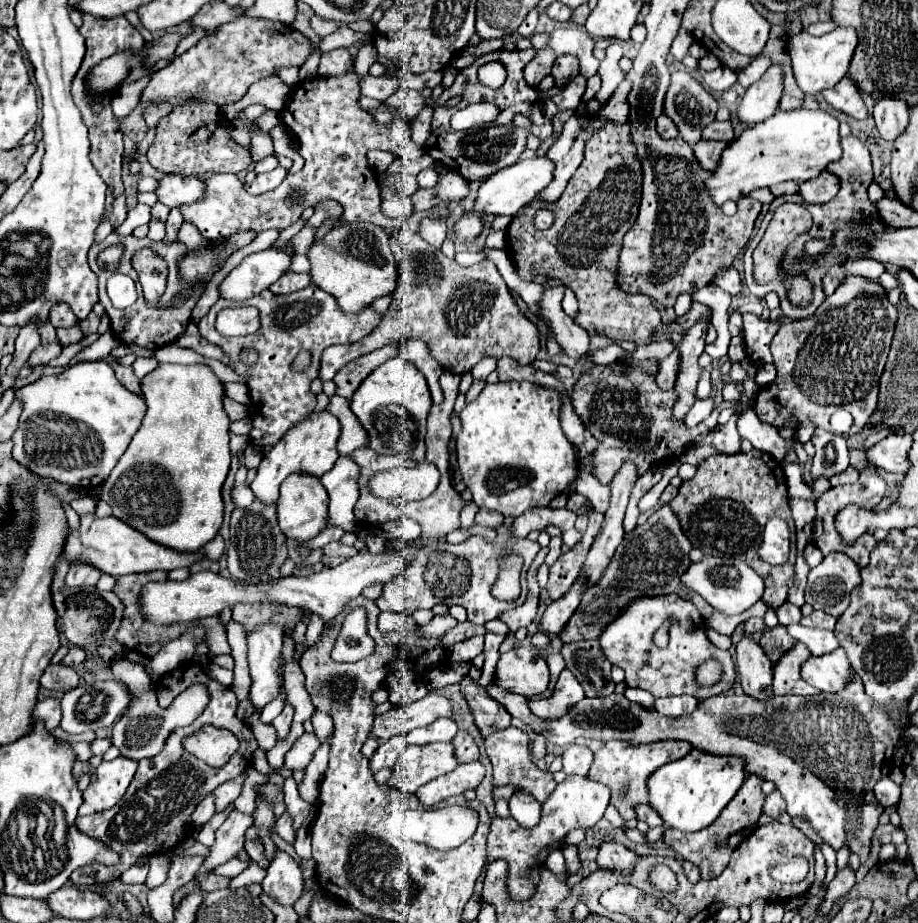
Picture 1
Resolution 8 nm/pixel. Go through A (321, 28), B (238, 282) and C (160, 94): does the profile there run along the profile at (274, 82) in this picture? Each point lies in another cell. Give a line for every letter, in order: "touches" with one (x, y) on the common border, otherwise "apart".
A: apart
B: apart
C: touches (247, 91)

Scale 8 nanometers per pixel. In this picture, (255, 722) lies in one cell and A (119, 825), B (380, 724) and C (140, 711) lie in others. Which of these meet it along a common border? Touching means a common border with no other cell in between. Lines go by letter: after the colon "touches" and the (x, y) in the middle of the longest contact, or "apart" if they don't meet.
A: touches (253, 734)
B: apart
C: apart

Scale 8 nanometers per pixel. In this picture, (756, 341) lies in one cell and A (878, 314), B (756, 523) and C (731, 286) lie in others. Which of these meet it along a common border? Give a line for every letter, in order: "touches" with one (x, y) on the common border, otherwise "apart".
A: touches (774, 335)
B: apart
C: apart

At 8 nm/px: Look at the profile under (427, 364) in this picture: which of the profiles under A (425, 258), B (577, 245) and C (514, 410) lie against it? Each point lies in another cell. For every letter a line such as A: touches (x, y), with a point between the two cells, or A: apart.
A: touches (428, 350)
B: apart
C: apart

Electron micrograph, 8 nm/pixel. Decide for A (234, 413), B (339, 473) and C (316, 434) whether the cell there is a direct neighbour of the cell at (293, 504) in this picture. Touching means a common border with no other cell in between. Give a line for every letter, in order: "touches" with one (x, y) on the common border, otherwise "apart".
A: apart
B: touches (328, 498)
C: touches (291, 475)

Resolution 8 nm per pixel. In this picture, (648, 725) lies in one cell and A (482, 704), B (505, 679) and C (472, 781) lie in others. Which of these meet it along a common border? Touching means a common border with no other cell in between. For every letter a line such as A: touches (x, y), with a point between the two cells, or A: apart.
A: touches (499, 702)
B: touches (508, 690)
C: apart

